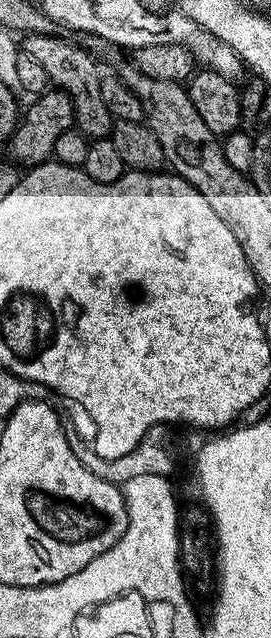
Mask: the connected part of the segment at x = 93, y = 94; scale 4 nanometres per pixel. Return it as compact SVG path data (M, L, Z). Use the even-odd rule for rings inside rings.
M27 33L20 42L20 49L31 54L45 67L49 83L61 92L65 92L74 106L75 127L92 140L105 139L112 131L114 117L106 110L106 102L102 102L102 71L96 65L91 51L85 47L78 48L68 40L62 40L53 33Z

